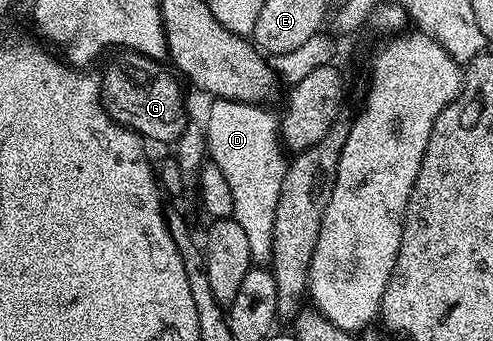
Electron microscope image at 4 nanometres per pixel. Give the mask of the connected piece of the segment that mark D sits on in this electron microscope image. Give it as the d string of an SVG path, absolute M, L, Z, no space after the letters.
M237 100L211 101L206 123L207 155L211 163L222 170L234 197L231 219L242 226L250 245L252 263L264 266L272 259L274 238L274 210L278 210L278 194L286 167L286 152L280 139L280 122L277 113L260 108L259 103L243 104Z

